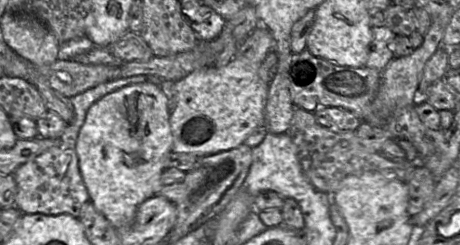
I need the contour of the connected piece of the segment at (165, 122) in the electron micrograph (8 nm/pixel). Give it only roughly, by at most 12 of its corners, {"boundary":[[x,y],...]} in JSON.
{"boundary":[[160,86],[88,110],[75,151],[116,228],[159,194],[172,151]]}

